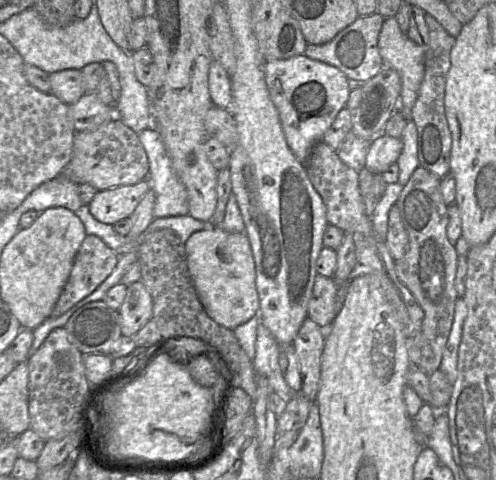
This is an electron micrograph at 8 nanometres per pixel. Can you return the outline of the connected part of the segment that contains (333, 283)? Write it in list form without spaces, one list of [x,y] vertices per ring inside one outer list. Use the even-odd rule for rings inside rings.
[[[316,275],[312,296],[308,303],[308,317],[324,331],[329,329],[336,318],[335,300],[337,289],[338,282],[334,277]]]

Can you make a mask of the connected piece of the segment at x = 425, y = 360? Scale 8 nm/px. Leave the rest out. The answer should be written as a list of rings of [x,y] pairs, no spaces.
[[[419,165],[396,202],[409,236],[409,244],[403,258],[395,261],[395,271],[424,312],[420,337],[421,359],[418,366],[428,375],[440,368],[458,299],[454,285],[458,254],[455,245],[447,237],[448,205],[441,194],[441,179]]]

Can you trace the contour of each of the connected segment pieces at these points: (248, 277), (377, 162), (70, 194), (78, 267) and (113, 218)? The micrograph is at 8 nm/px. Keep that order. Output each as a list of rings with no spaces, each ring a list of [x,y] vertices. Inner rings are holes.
[[[219,226],[194,232],[185,242],[187,268],[207,314],[234,330],[259,312],[255,261],[245,233],[230,233]]]
[[[382,133],[371,141],[365,167],[374,173],[383,173],[390,165],[397,162],[402,149],[401,138],[390,137]]]
[[[61,173],[32,191],[17,210],[22,213],[29,210],[41,213],[49,207],[64,207],[75,212],[84,205],[79,197],[78,185]]]
[[[87,235],[75,257],[73,267],[50,317],[58,317],[94,292],[112,273],[119,255],[98,236]]]
[[[147,179],[134,185],[97,191],[88,205],[89,211],[99,222],[114,225],[132,215],[149,189],[150,185]]]

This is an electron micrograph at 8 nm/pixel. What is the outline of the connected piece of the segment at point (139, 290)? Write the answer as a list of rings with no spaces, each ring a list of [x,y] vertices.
[[[142,281],[127,286],[125,299],[119,309],[119,323],[123,336],[132,337],[152,319],[153,300]]]

